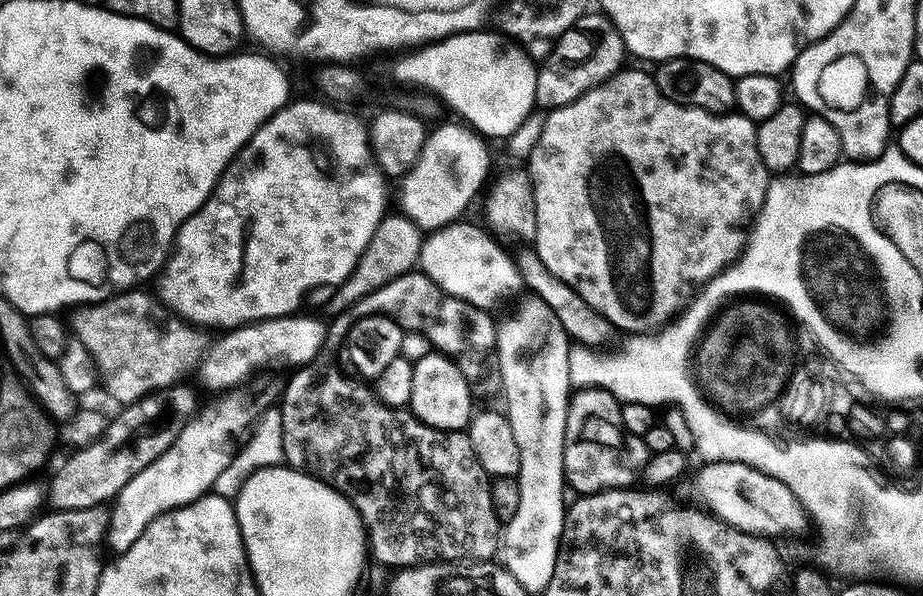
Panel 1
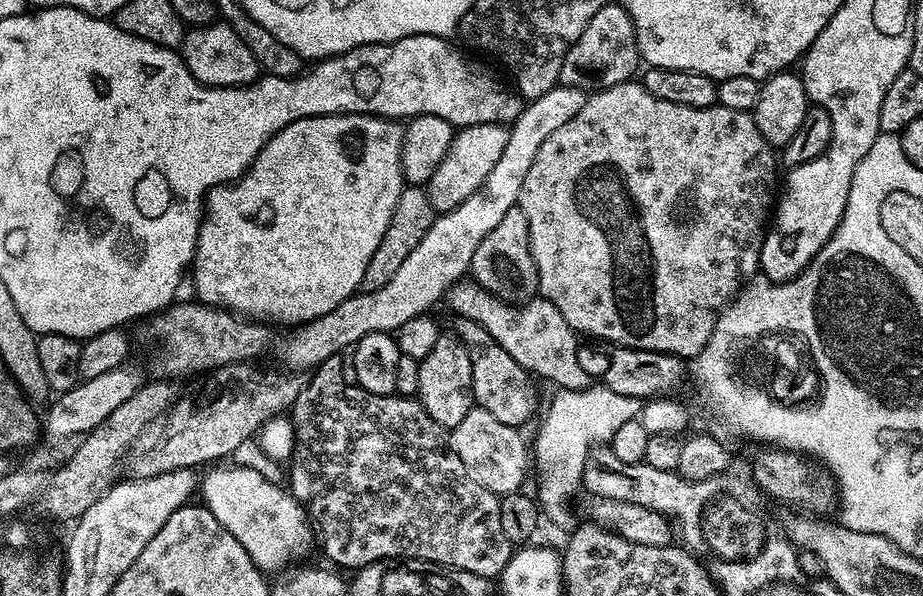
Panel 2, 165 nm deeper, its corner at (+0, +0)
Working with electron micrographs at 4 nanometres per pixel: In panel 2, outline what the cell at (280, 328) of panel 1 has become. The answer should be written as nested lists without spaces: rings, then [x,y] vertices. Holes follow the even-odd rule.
[[[565,84],[551,88],[542,98],[529,100],[521,107],[516,119],[511,121],[508,133],[510,139],[498,157],[494,170],[486,174],[486,182],[466,202],[454,206],[454,210],[439,213],[436,221],[426,230],[426,238],[414,246],[414,250],[406,257],[406,262],[382,286],[382,290],[373,292],[357,291],[356,295],[346,298],[330,314],[319,316],[317,320],[307,321],[295,329],[296,332],[284,344],[283,363],[292,370],[310,370],[323,363],[324,360],[351,349],[366,334],[374,332],[395,333],[410,318],[423,316],[436,303],[443,301],[448,289],[453,288],[471,269],[472,259],[482,246],[482,238],[502,222],[506,210],[517,207],[522,190],[522,182],[526,182],[526,173],[534,163],[534,154],[565,122],[570,122],[582,110],[586,99],[585,89],[571,88]]]

